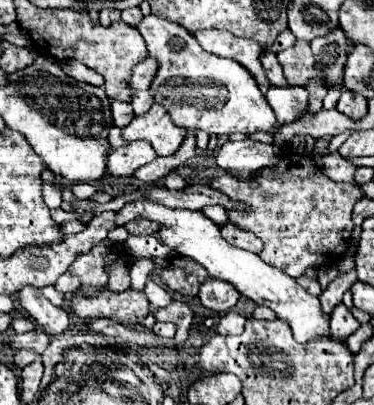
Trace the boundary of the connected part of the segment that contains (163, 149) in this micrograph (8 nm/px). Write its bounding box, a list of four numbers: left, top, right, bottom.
[122,104,186,156]

